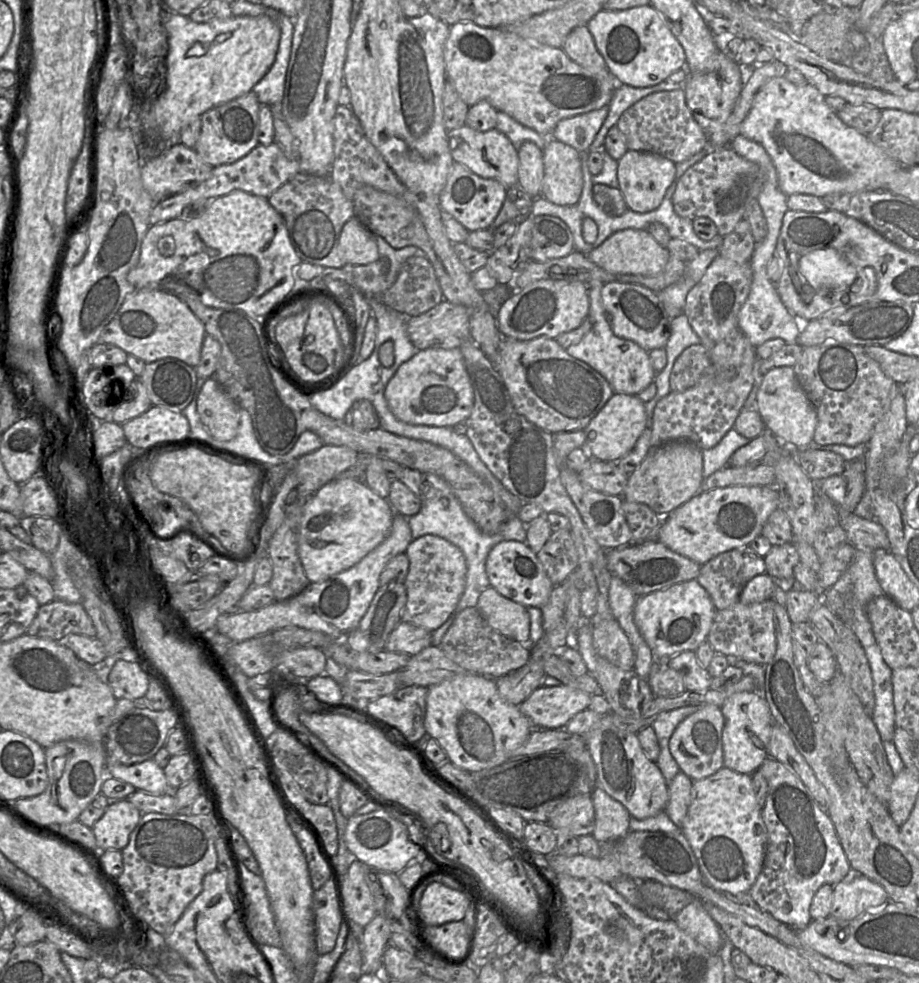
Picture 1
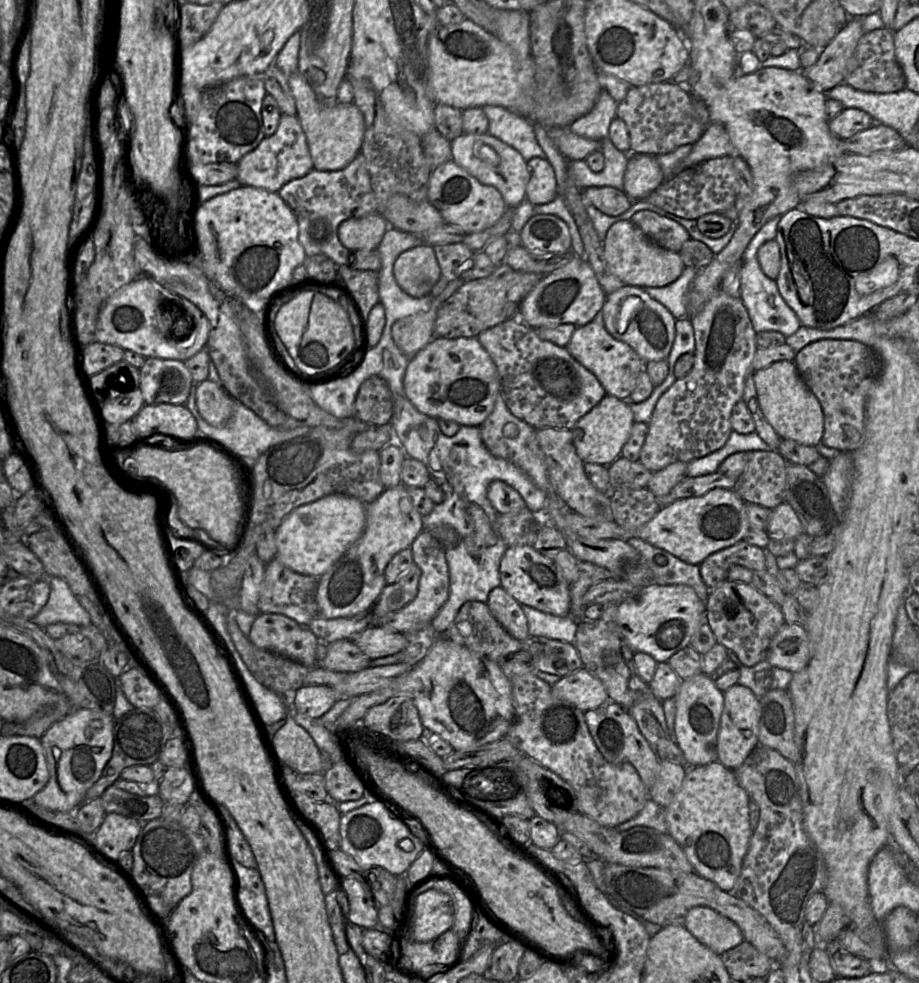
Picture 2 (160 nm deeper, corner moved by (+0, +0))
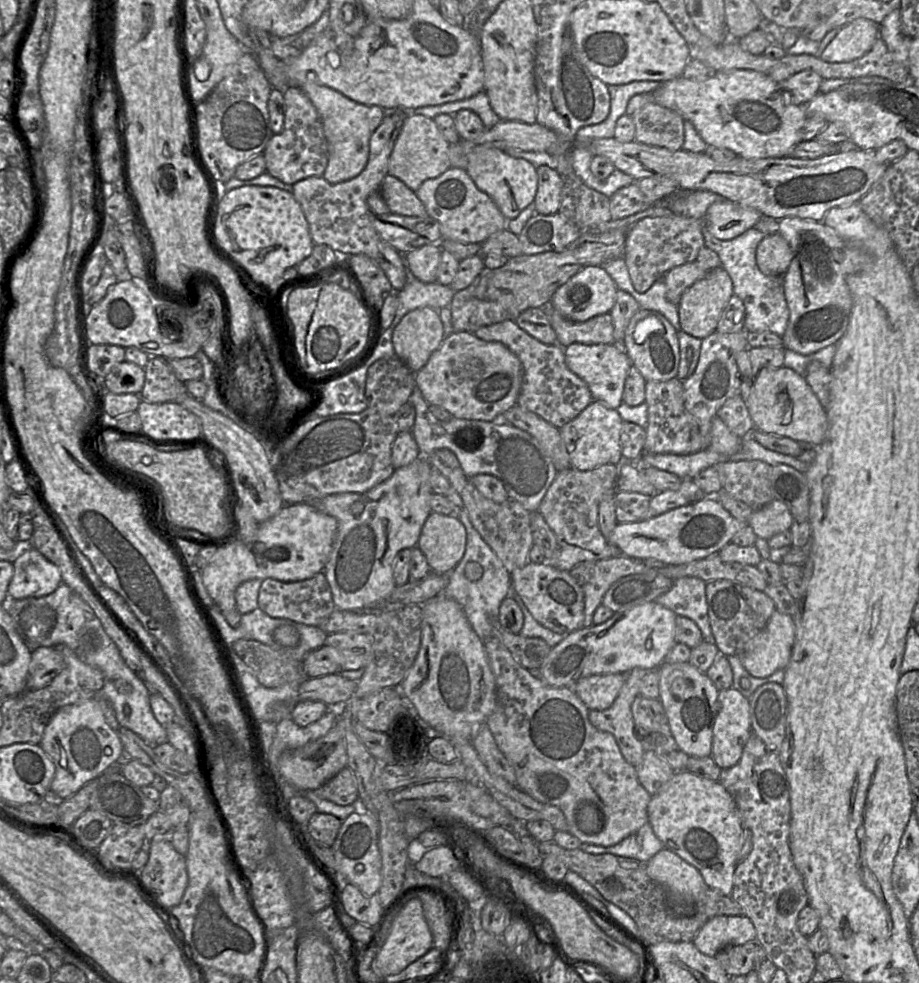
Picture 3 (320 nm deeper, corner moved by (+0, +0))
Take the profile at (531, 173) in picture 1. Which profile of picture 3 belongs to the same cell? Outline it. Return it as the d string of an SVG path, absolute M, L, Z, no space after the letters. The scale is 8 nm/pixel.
M549 166L537 168L538 188L533 206L538 214L559 212L562 200L562 179L556 169Z

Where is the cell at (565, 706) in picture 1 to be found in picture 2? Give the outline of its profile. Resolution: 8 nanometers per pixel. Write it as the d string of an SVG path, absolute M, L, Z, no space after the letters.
M585 668L561 677L552 685L552 693L586 712L610 701L603 683Z

